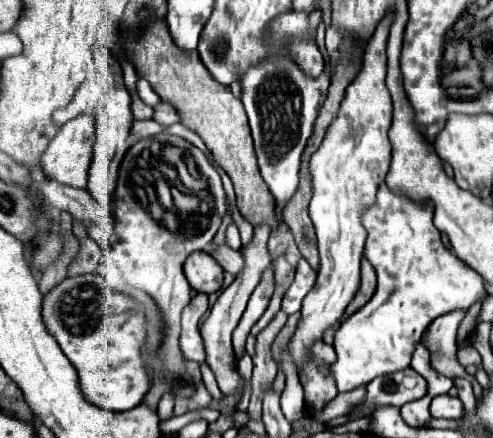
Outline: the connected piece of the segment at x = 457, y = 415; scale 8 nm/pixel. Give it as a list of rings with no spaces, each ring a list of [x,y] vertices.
[[[451,395],[433,397],[431,415],[445,417],[445,419],[461,419],[463,417],[463,403],[459,397],[451,397]]]

